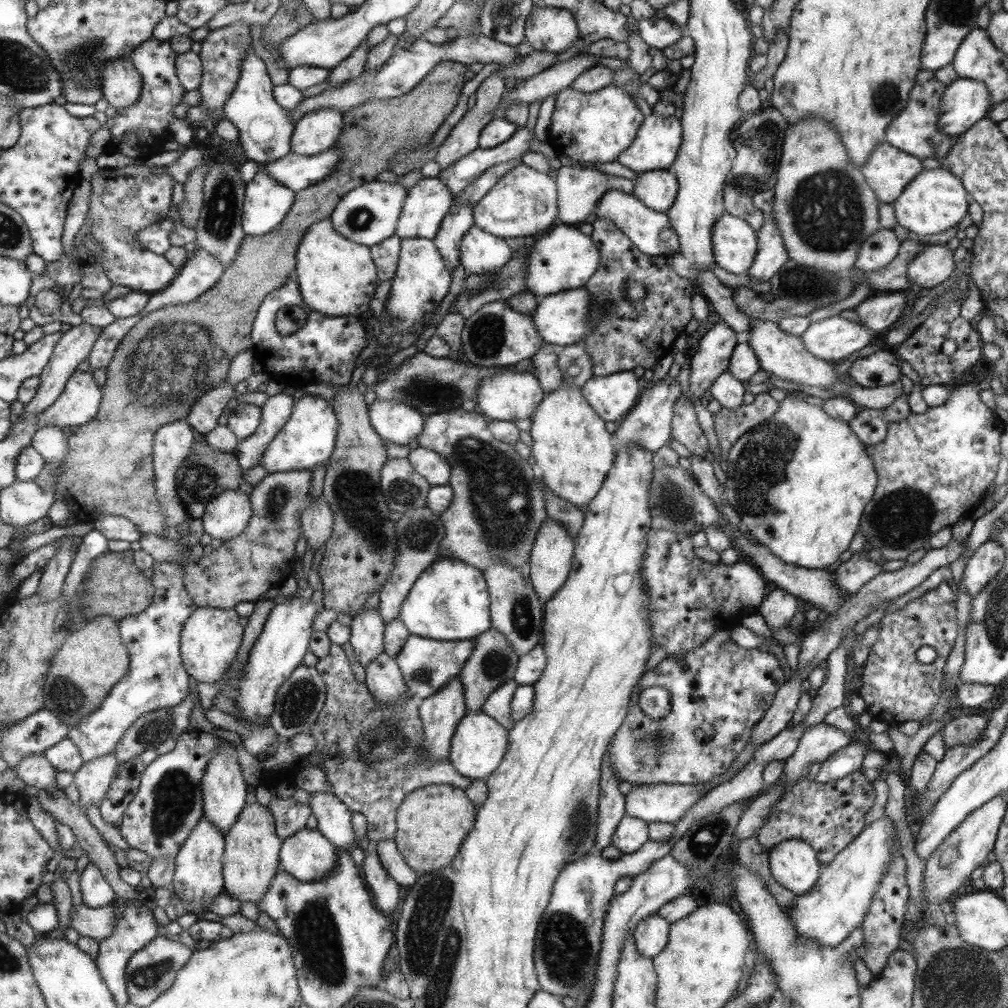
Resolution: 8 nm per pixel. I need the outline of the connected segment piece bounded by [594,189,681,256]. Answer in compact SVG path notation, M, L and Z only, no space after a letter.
M608 190L595 206L597 218L609 220L615 228L622 231L640 249L640 252L648 256L673 256L681 250L679 233L672 228L670 217L666 212L656 212L648 208L642 200L633 194L619 192L619 190Z

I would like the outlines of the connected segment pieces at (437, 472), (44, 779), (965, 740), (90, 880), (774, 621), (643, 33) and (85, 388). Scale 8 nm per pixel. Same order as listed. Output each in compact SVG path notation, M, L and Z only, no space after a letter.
M419 446L407 458L414 471L423 476L430 486L448 484L452 469L444 461L444 456Z
M35 754L16 768L16 772L30 787L40 790L54 790L58 786L59 770L48 760L48 757Z
M980 715L952 718L940 732L945 748L951 749L958 745L972 744L979 739L979 734L983 733L987 722L988 718Z
M90 863L81 876L81 888L84 904L90 908L105 908L116 898L114 886L104 877L102 869L96 863Z
M783 588L774 589L759 607L768 628L786 628L798 610L798 600Z
M655 15L649 18L640 19L637 23L636 32L643 38L649 47L660 49L661 51L672 44L676 44L682 34L683 29L672 21L672 25L666 19L660 19Z
M77 371L58 402L40 416L40 429L54 426L65 430L90 424L102 409L103 388L96 382L93 372Z

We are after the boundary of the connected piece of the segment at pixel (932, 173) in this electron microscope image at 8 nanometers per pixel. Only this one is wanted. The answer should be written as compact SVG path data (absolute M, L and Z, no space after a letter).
M926 169L906 191L893 202L897 223L918 236L932 236L950 230L960 223L968 212L968 192L963 181L947 169Z

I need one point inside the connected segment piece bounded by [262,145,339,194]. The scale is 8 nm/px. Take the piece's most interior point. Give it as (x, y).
(297, 172)

